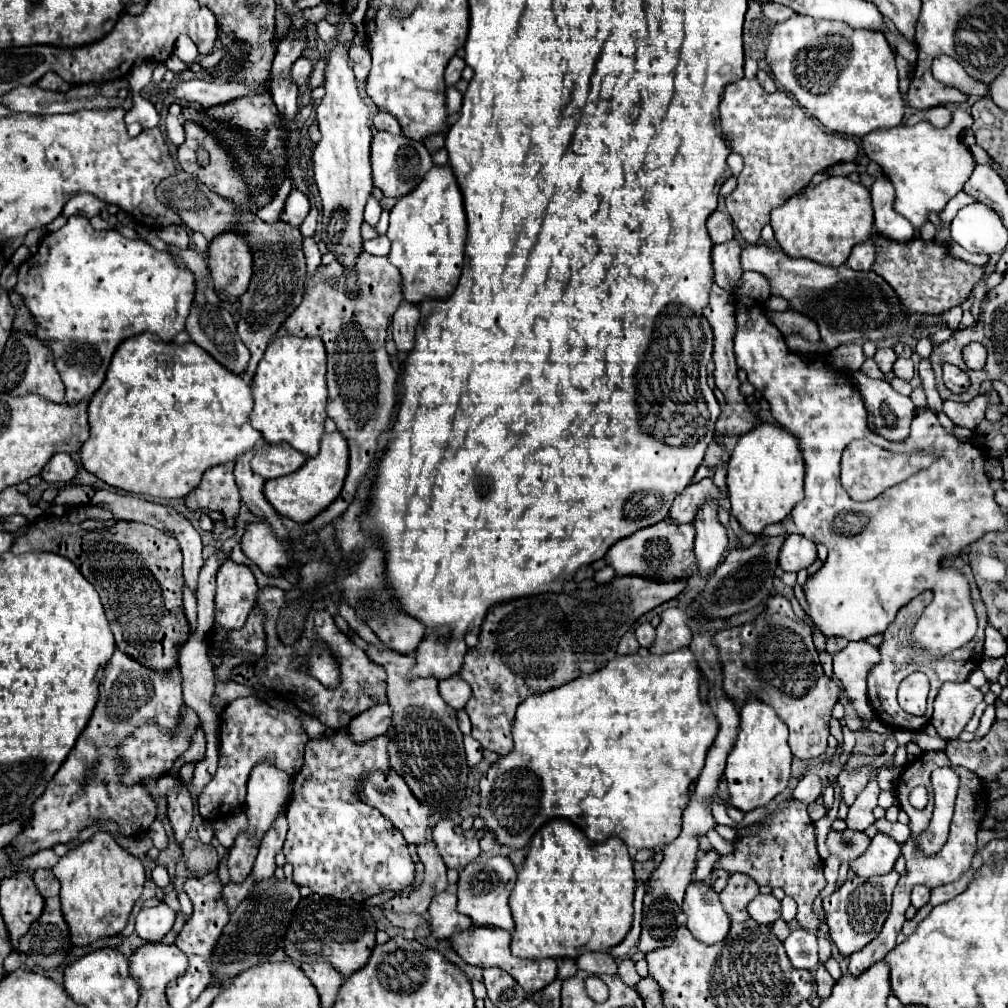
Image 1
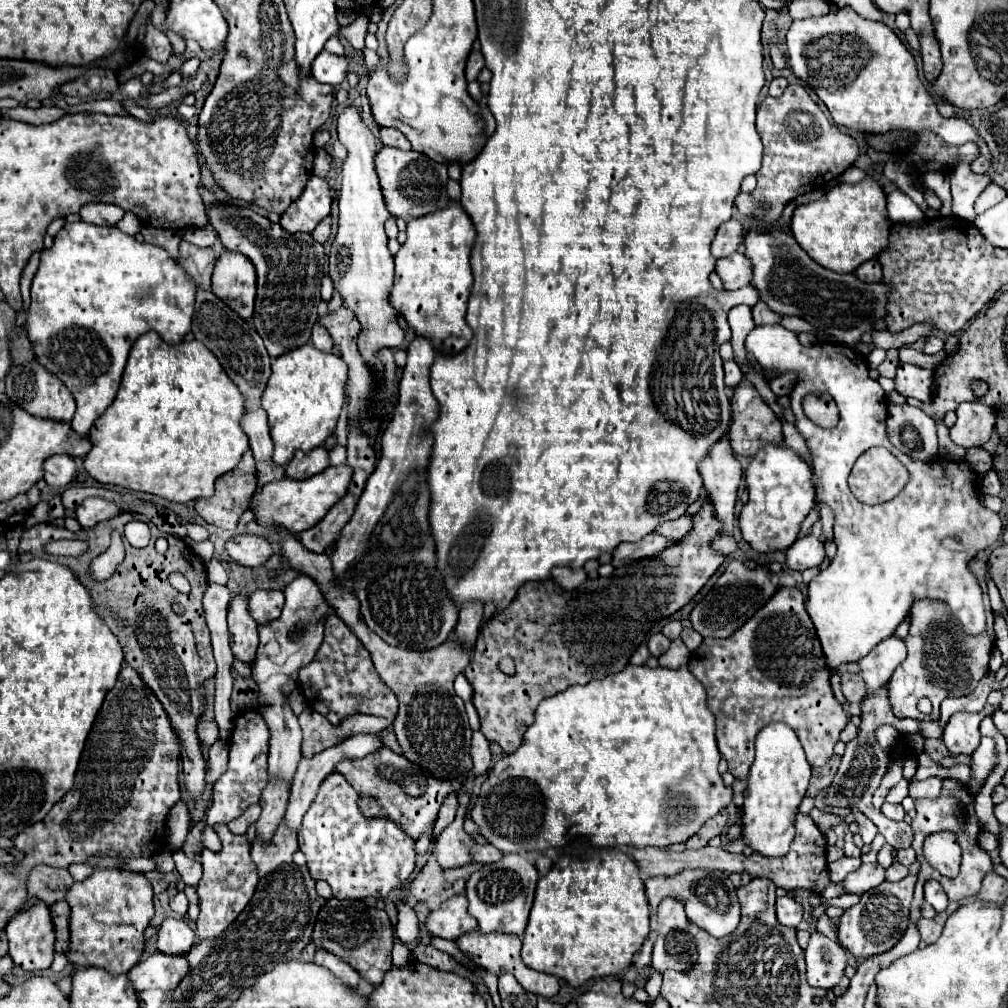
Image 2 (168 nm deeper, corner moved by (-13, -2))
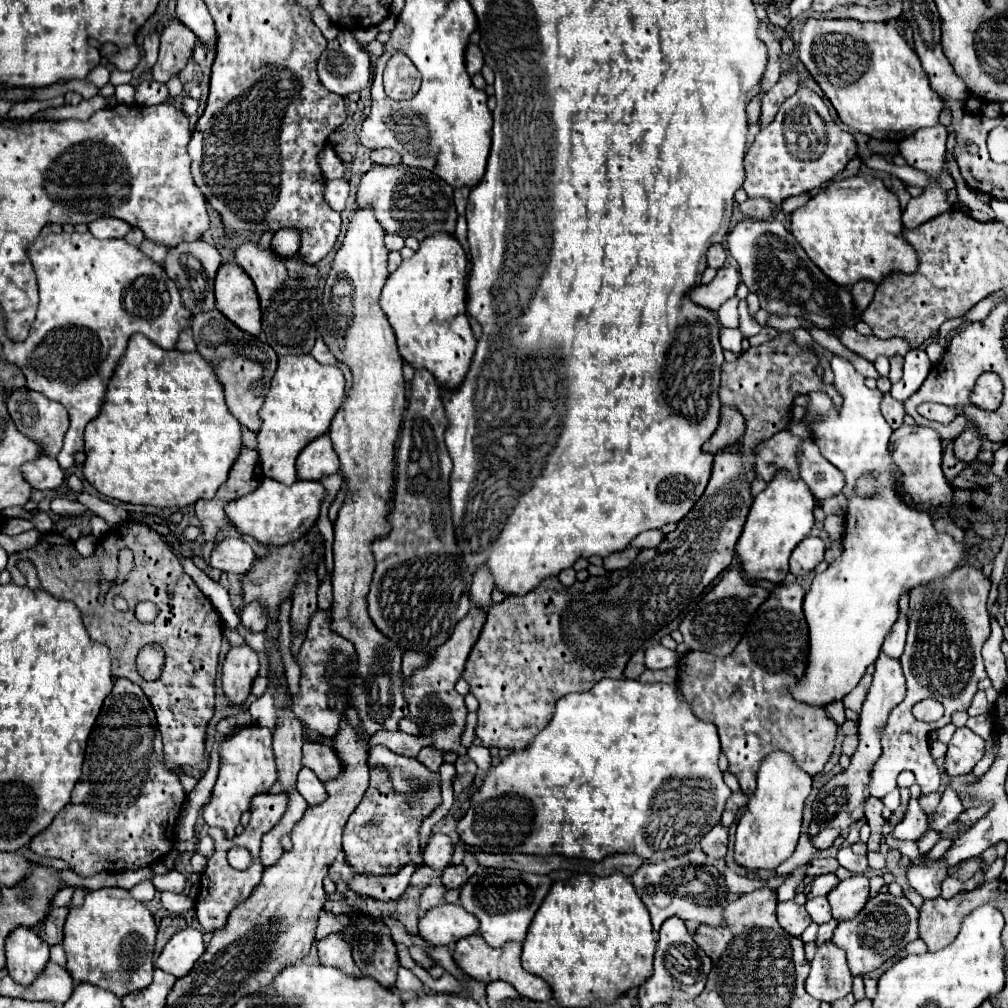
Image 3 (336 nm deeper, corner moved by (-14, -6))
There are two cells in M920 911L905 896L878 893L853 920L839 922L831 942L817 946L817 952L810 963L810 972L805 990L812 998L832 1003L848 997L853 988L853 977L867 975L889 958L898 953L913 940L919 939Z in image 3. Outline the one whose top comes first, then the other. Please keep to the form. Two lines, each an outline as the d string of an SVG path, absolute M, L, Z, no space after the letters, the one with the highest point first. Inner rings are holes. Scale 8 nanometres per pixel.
M878 893L869 898L856 918L839 922L833 932L831 944L844 951L852 976L863 977L902 952L913 940L919 939L919 915L919 909L905 896Z
M828 941L817 946L816 955L809 963L811 969L805 990L812 998L832 1003L850 995L853 976L844 951Z

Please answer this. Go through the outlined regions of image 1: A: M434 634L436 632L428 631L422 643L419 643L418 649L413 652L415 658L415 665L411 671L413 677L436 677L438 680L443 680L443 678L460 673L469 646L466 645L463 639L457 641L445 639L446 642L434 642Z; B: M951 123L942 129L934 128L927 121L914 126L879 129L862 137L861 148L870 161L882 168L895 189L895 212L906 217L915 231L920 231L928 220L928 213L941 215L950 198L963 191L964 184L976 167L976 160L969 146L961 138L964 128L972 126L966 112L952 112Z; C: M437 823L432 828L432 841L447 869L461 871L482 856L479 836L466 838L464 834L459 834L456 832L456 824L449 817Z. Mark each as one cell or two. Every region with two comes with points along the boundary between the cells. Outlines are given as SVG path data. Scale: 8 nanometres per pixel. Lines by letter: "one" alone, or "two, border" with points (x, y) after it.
A: one
B: one
C: one

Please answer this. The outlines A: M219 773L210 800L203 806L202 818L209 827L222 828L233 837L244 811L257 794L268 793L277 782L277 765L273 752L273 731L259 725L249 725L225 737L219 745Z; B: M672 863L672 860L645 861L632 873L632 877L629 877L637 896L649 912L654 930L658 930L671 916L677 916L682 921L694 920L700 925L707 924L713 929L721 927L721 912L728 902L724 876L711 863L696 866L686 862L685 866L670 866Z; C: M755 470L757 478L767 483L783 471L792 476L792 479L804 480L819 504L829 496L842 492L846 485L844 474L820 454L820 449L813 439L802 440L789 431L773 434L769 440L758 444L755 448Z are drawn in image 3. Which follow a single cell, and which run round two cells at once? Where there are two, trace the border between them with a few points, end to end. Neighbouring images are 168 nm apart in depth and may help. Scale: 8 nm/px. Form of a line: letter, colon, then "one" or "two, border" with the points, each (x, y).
A: one
B: one
C: two, border (803, 440), (798, 451), (799, 475), (801, 478)

